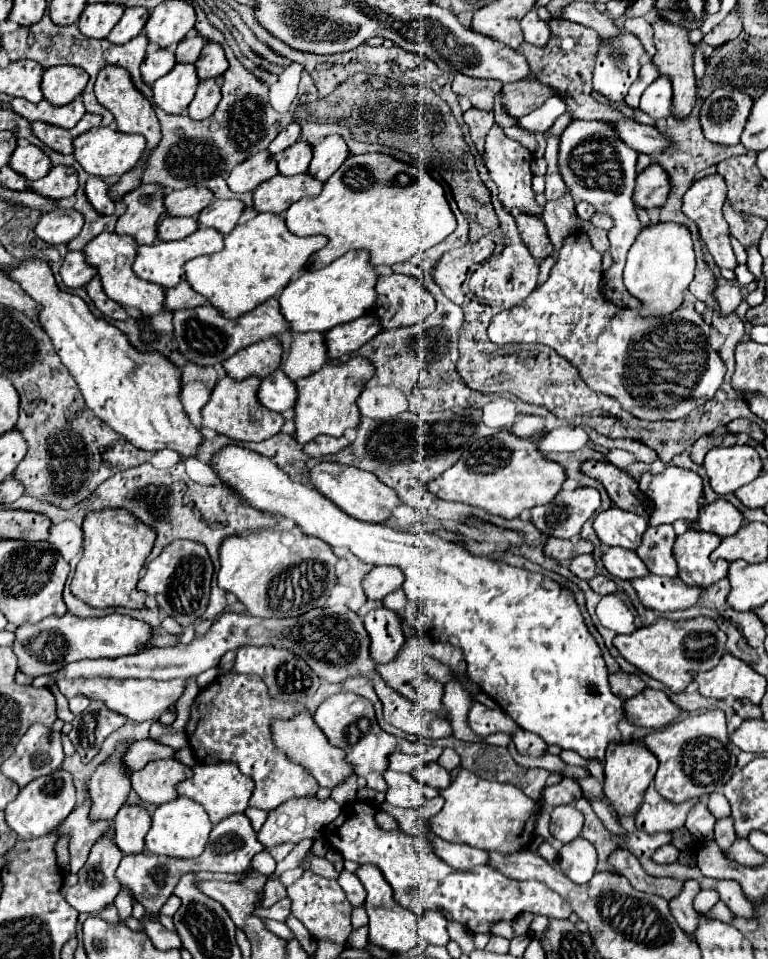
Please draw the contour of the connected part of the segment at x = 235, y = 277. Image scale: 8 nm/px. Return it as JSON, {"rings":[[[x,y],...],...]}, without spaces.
{"rings":[[[274,213],[256,215],[252,221],[234,227],[224,237],[224,249],[214,255],[190,259],[184,265],[186,281],[208,299],[224,317],[240,317],[266,299],[276,297],[300,271],[312,253],[326,245],[324,235],[296,237],[286,229],[284,217]]]}

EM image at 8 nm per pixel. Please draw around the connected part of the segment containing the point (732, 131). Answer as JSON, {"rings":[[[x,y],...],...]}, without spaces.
{"rings":[[[714,89],[702,103],[700,109],[700,123],[702,123],[702,131],[704,137],[712,143],[722,143],[722,145],[736,145],[740,143],[740,135],[742,129],[746,125],[746,119],[750,115],[752,109],[752,99],[746,93],[734,91],[732,95],[728,95],[728,89]]]}

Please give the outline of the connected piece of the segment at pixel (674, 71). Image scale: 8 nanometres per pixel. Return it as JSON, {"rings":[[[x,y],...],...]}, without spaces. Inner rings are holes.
{"rings":[[[660,17],[654,21],[654,43],[656,43],[656,53],[652,57],[652,63],[656,65],[658,73],[662,77],[668,77],[672,83],[672,115],[680,121],[684,121],[690,111],[696,105],[696,77],[692,71],[692,53],[694,53],[694,45],[688,41],[688,31],[678,27],[678,25],[670,25],[668,21],[662,21]]]}

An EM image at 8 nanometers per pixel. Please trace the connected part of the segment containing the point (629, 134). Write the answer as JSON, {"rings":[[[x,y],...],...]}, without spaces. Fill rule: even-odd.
{"rings":[[[622,119],[622,121],[608,121],[616,135],[630,145],[630,149],[636,149],[636,153],[646,153],[646,155],[660,155],[664,147],[670,147],[670,141],[654,127],[642,125],[632,119]]]}

